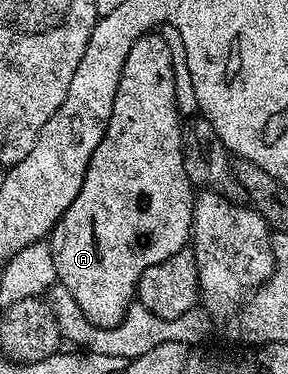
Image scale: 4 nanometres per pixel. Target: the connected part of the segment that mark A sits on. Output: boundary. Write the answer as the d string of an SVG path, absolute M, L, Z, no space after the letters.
M152 32L141 34L139 38L126 47L125 57L121 62L121 73L117 84L117 96L113 100L113 116L107 125L105 136L101 144L97 144L97 152L93 152L93 160L89 160L89 168L85 172L85 180L81 184L81 192L77 192L77 200L69 204L69 208L61 216L54 230L49 235L49 245L53 252L53 264L57 268L58 285L69 288L73 300L77 300L81 312L93 320L98 326L116 326L127 314L127 310L137 298L139 281L145 272L153 264L161 264L161 260L169 260L169 256L184 249L191 241L191 225L193 224L193 208L195 207L196 187L185 174L183 167L183 134L184 127L180 124L181 115L175 107L175 85L173 84L173 56L169 52L169 44L165 44L162 33Z

